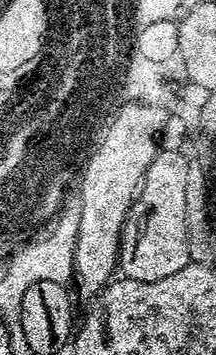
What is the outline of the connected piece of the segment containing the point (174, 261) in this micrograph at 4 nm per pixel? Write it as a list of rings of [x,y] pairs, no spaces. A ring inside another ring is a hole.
[[[158,150],[157,156],[151,161],[151,165],[145,174],[145,180],[141,182],[141,188],[137,190],[137,197],[133,200],[124,216],[124,223],[121,229],[121,254],[119,256],[119,271],[124,278],[134,279],[135,281],[160,281],[162,277],[171,277],[171,273],[179,273],[179,269],[183,269],[190,263],[187,245],[187,224],[186,224],[186,180],[187,171],[191,166],[190,160],[185,160],[184,150],[167,151]]]

